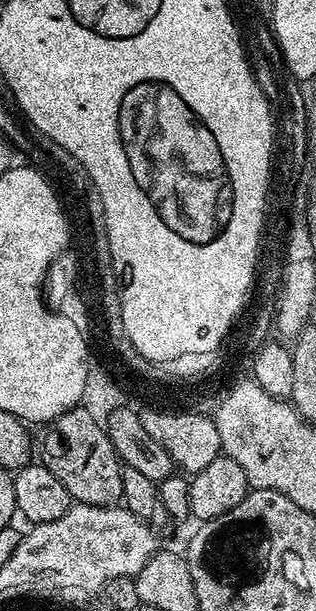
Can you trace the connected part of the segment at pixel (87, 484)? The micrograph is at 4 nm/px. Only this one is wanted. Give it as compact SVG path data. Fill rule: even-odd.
M76 407L65 411L56 421L50 422L43 433L43 442L38 442L37 457L43 466L57 479L61 479L65 491L69 491L72 502L80 505L118 506L124 500L123 480L120 474L120 460L115 454L113 443L109 439L106 428L84 407Z

